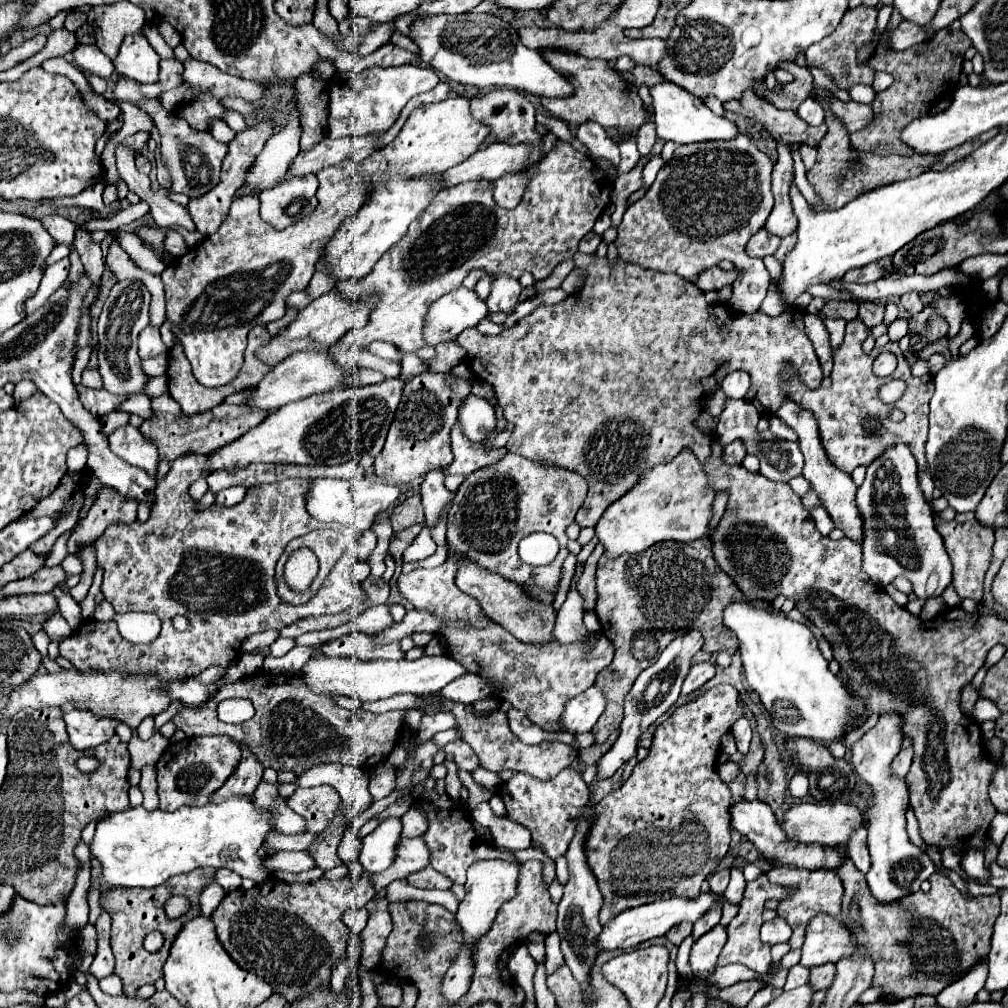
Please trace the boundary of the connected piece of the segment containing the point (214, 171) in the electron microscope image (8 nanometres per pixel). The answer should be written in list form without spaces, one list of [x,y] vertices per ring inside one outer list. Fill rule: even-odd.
[[[120,79],[116,83],[114,89],[118,99],[130,101],[134,105],[138,105],[142,111],[150,113],[150,117],[154,119],[156,129],[160,131],[160,147],[162,147],[162,161],[172,177],[172,191],[174,193],[184,193],[190,199],[206,195],[208,191],[212,191],[212,187],[216,187],[216,183],[220,183],[220,171],[222,171],[222,161],[228,153],[228,147],[224,143],[218,143],[210,133],[198,133],[192,131],[188,127],[188,123],[184,123],[184,119],[174,117],[170,111],[166,111],[160,101],[156,99],[144,99],[140,95],[140,83],[128,81],[128,79]]]

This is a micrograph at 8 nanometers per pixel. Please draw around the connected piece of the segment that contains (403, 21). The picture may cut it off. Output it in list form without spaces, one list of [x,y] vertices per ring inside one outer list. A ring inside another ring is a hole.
[[[411,12],[406,15],[398,16],[395,20],[395,27],[406,37],[410,37],[409,25],[418,18],[423,18],[423,15]]]

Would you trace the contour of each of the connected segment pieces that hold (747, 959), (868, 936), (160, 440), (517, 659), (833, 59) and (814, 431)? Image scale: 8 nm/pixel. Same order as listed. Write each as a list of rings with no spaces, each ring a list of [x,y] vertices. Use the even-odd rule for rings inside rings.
[[[760,875],[758,879],[750,881],[746,885],[746,891],[744,891],[744,901],[740,905],[740,911],[738,915],[730,921],[730,925],[726,927],[728,931],[728,941],[718,957],[718,967],[722,965],[728,965],[728,963],[742,963],[746,965],[748,969],[756,971],[758,975],[766,975],[768,973],[768,967],[772,963],[770,959],[770,945],[764,945],[760,941],[760,925],[762,925],[762,911],[764,911],[764,903],[769,899],[777,899],[779,901],[786,899],[790,889],[782,885],[772,883],[768,881],[766,875]]]
[[[844,857],[834,873],[844,885],[844,903],[840,921],[856,935],[856,945],[866,951],[874,963],[872,985],[880,985],[882,999],[902,1001],[916,995],[938,995],[954,979],[966,975],[976,963],[984,961],[990,951],[990,937],[994,921],[1000,915],[1000,897],[984,895],[966,899],[954,883],[944,875],[932,875],[930,891],[916,891],[898,899],[896,903],[878,903],[868,885],[864,873]],[[856,903],[860,915],[850,917],[850,905]]]
[[[168,393],[152,399],[152,409],[154,409],[154,417],[146,419],[140,427],[140,433],[146,439],[152,439],[160,451],[160,461],[168,459],[170,463],[176,461],[182,455],[188,453],[196,453],[196,455],[208,455],[212,451],[216,451],[218,447],[224,447],[228,443],[232,443],[234,439],[242,437],[246,431],[250,431],[252,427],[256,427],[268,413],[260,411],[260,409],[248,409],[246,405],[238,407],[238,405],[228,405],[222,403],[220,407],[214,407],[212,411],[200,413],[200,415],[192,415],[186,417],[182,415],[180,407],[176,401],[170,399]]]
[[[448,557],[444,564],[433,569],[419,568],[401,574],[397,581],[400,593],[416,609],[424,609],[442,621],[444,629],[440,633],[446,643],[446,653],[452,655],[452,659],[464,663],[470,673],[480,675],[482,671],[486,679],[500,683],[504,701],[510,701],[514,709],[524,711],[544,731],[558,733],[556,719],[560,719],[564,703],[568,703],[572,695],[580,695],[580,691],[592,687],[596,675],[612,663],[612,643],[604,635],[592,638],[586,648],[584,643],[560,645],[555,640],[541,646],[518,641],[504,627],[496,625],[474,597],[458,589],[456,567],[451,567],[451,561],[456,563],[458,559],[462,557]]]
[[[856,7],[856,9],[850,9],[840,25],[836,27],[836,31],[828,37],[824,37],[822,41],[818,41],[816,45],[808,47],[806,51],[806,63],[812,65],[812,67],[824,67],[824,71],[828,71],[836,85],[840,87],[840,79],[842,79],[842,65],[848,67],[848,77],[842,79],[842,87],[840,89],[850,89],[852,85],[858,85],[858,83],[864,83],[864,85],[872,85],[872,77],[874,77],[874,71],[868,67],[868,65],[856,65],[856,49],[862,47],[864,43],[868,43],[874,35],[874,27],[876,27],[876,15],[878,11],[872,9],[872,7]]]
[[[784,401],[774,415],[782,423],[786,423],[788,427],[796,429],[796,433],[800,437],[800,451],[804,455],[804,471],[802,471],[802,477],[810,483],[810,487],[820,497],[820,503],[830,513],[836,529],[840,529],[854,543],[860,543],[860,539],[864,539],[864,531],[862,531],[860,509],[856,507],[856,489],[858,487],[854,485],[854,481],[852,481],[852,477],[848,473],[840,471],[838,467],[834,467],[828,461],[828,457],[826,457],[826,453],[822,449],[822,441],[820,441],[820,435],[818,435],[818,425],[816,425],[816,419],[812,417],[812,413],[810,411],[804,411],[794,401]]]

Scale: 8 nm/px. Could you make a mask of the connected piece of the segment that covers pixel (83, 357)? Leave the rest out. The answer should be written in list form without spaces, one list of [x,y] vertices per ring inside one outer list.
[[[88,345],[81,348],[76,354],[74,367],[72,368],[72,379],[75,385],[80,384],[81,382],[82,372],[89,362],[91,352],[92,346]]]

